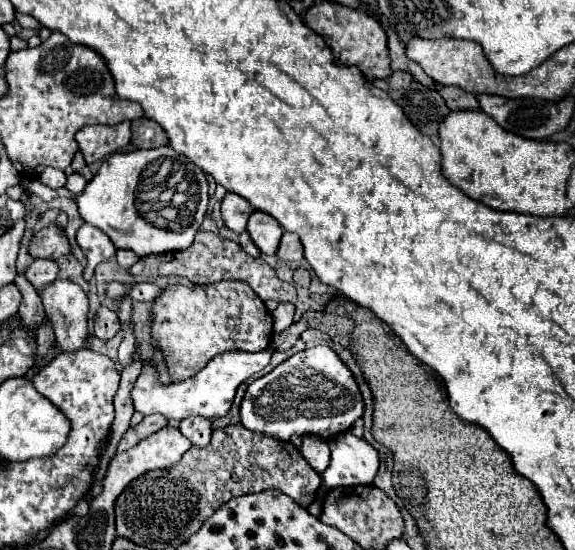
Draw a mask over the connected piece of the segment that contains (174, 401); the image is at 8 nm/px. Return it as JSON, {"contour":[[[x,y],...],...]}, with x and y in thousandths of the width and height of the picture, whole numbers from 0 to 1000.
{"contour":[[[461,635],[450,642],[426,642],[426,638],[405,638],[405,642],[391,642],[391,645],[377,645],[377,653],[370,653],[350,678],[343,678],[332,689],[311,693],[311,696],[294,696],[283,700],[277,696],[273,675],[263,664],[252,664],[245,682],[238,685],[231,707],[228,707],[228,725],[235,736],[235,747],[249,751],[249,755],[270,755],[280,751],[290,762],[322,762],[329,755],[350,755],[350,758],[388,758],[395,755],[395,747],[402,744],[405,722],[412,704],[437,682],[450,678],[457,667],[468,664],[475,638]]]}

